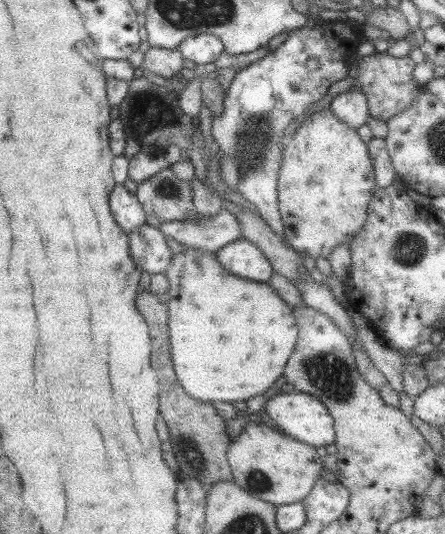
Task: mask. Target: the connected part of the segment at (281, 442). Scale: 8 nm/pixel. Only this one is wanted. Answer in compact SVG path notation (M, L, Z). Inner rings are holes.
M247 423L243 433L230 443L227 451L232 479L253 497L277 505L301 502L321 477L323 461L317 449L287 436L269 424Z

